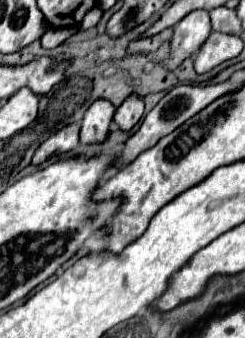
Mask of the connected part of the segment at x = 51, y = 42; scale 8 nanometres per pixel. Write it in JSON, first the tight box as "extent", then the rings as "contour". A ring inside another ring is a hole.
{"extent":[41,27,78,48],"contour":[[[61,27],[61,28],[49,28],[43,38],[41,38],[41,46],[43,48],[55,48],[59,46],[63,40],[67,40],[69,36],[72,36],[78,31],[77,27]]]}

